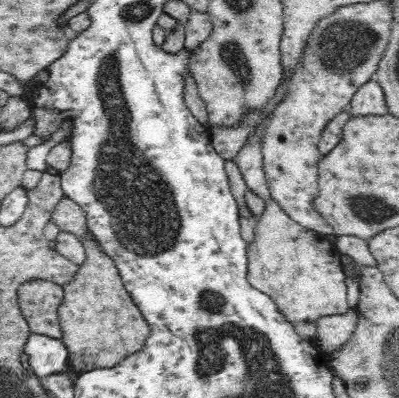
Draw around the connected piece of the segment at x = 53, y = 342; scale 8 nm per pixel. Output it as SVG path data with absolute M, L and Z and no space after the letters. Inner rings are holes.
M31 333L24 345L24 353L28 355L30 366L40 379L68 369L68 348L62 340Z

